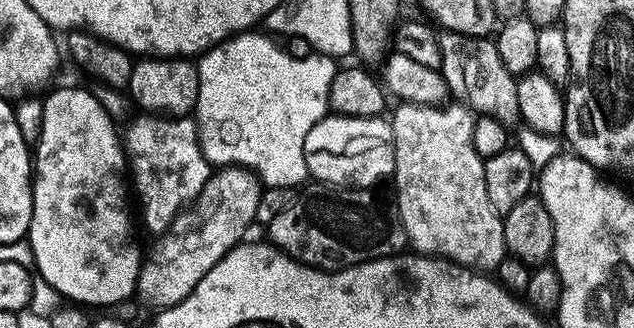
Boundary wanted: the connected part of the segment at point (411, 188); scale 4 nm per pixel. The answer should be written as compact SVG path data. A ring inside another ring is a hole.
M409 103L399 104L398 110L395 111L394 117L390 121L390 126L394 132L394 171L392 174L392 182L394 181L394 189L398 192L398 201L396 200L396 208L402 226L406 232L407 242L411 246L415 245L419 254L427 257L440 257L447 261L453 261L455 265L462 265L466 269L475 271L494 271L497 270L498 264L508 256L506 248L506 240L504 239L504 227L502 226L503 214L496 211L496 207L492 207L492 203L488 200L488 187L484 187L484 158L476 151L473 143L474 119L475 114L471 112L465 104L459 105L412 105Z

